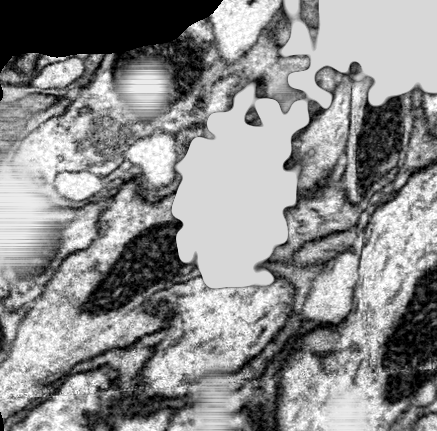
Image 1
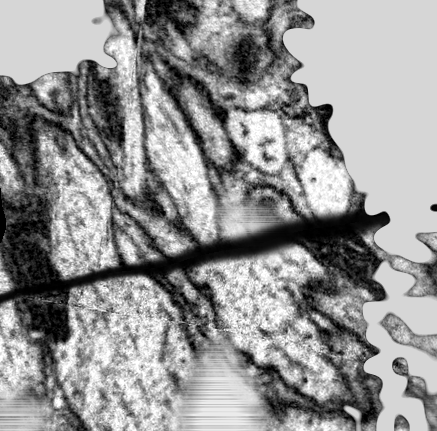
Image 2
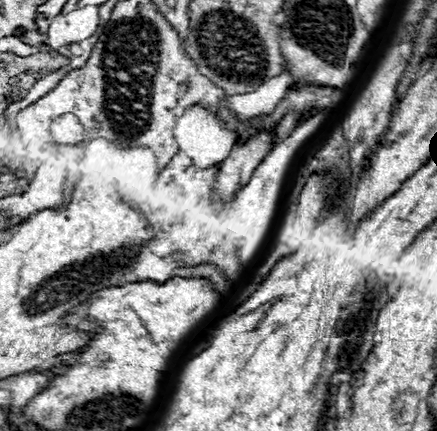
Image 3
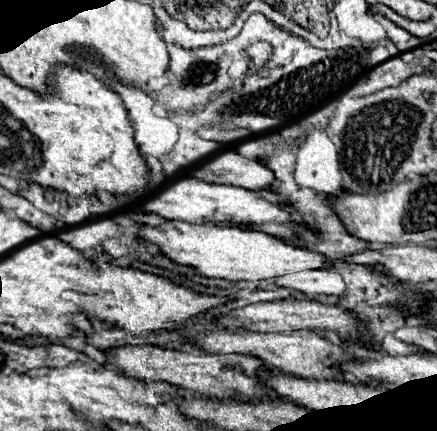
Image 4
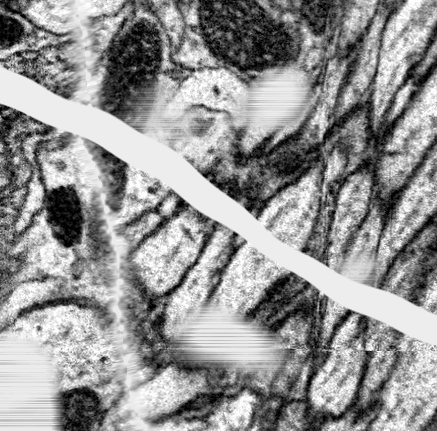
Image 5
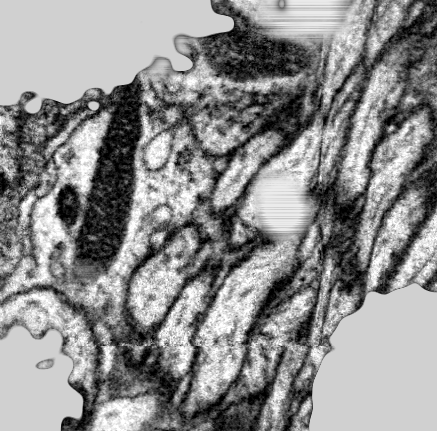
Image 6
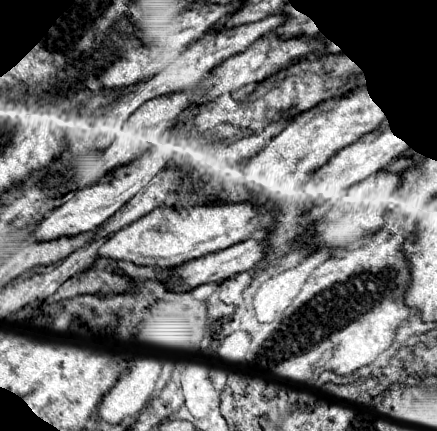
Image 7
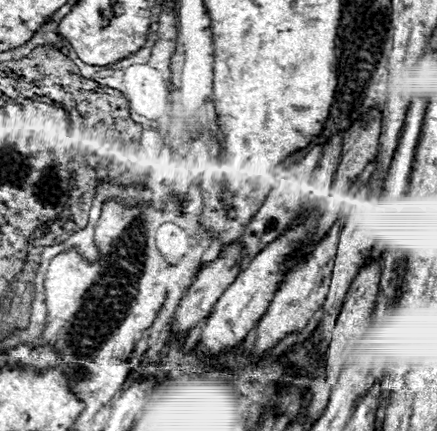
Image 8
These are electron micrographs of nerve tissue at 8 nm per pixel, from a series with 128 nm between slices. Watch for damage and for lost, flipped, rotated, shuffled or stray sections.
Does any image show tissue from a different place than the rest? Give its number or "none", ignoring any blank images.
none

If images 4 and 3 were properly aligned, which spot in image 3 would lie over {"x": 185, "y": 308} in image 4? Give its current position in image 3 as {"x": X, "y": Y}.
{"x": 312, "y": 275}

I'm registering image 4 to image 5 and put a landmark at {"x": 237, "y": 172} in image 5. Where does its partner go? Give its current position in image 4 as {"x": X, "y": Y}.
{"x": 245, "y": 195}

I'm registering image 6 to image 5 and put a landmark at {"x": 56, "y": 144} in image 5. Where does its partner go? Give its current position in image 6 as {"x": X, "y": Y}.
{"x": 58, "y": 128}

